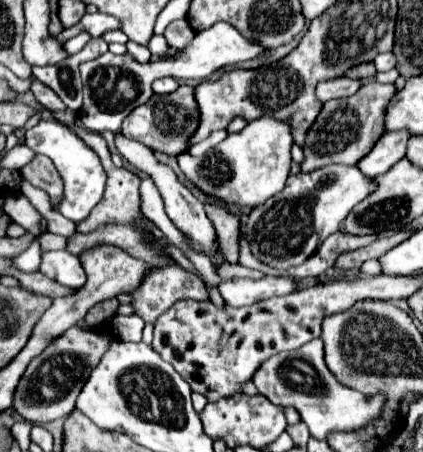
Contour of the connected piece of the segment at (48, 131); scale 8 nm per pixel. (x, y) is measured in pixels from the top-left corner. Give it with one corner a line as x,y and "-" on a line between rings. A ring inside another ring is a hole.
38,122
34,128
26,130
26,146
32,148
32,152
36,154
48,156
62,178
64,192
62,198
56,204
52,204
52,210
60,212
72,222
84,220
92,212
92,208
100,202
106,188
106,172
98,156
68,126
60,122

